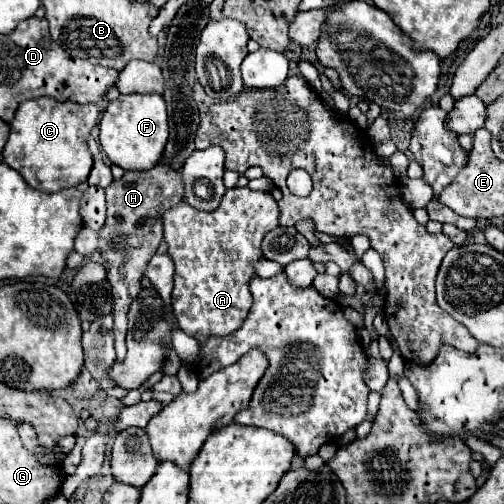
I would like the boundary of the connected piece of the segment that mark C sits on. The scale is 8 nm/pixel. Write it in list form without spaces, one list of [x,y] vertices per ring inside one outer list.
[[[50,98],[28,100],[20,104],[12,124],[10,136],[4,146],[4,162],[18,170],[24,180],[42,192],[60,192],[64,188],[78,186],[84,182],[92,170],[92,154],[86,146],[94,124],[98,122],[96,104],[74,104],[74,102],[56,102]]]

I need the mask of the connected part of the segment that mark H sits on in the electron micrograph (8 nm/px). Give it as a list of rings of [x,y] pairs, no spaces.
[[[158,162],[152,170],[126,172],[120,180],[114,180],[106,188],[106,224],[98,230],[98,250],[108,270],[108,282],[114,296],[114,342],[116,354],[122,360],[126,356],[126,332],[128,332],[128,310],[142,292],[142,278],[150,258],[156,254],[162,242],[162,214],[176,206],[184,198],[184,184],[180,172]]]

